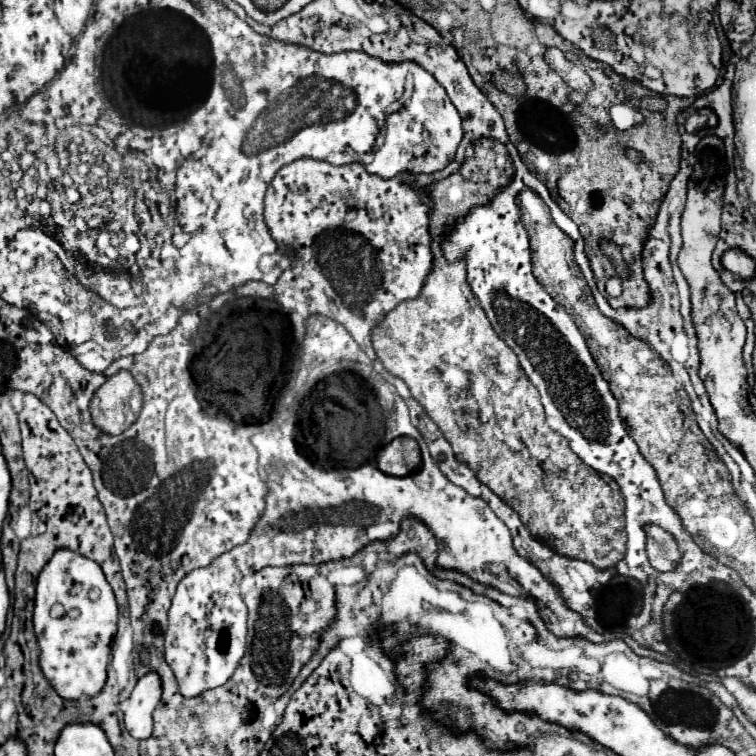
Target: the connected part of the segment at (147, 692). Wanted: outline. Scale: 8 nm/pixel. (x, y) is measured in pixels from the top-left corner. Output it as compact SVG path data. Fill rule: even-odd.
M146 673L138 679L130 699L122 705L124 725L132 737L146 739L152 735L152 713L162 695L162 685L156 673Z

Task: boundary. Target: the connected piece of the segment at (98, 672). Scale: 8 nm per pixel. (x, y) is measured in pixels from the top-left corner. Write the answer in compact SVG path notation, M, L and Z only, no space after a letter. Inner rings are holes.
M58 549L36 579L34 631L40 645L42 673L62 699L78 699L84 693L96 695L102 691L110 661L110 643L116 635L116 623L118 605L102 567L80 553ZM54 603L64 605L64 617L50 617L50 607Z

